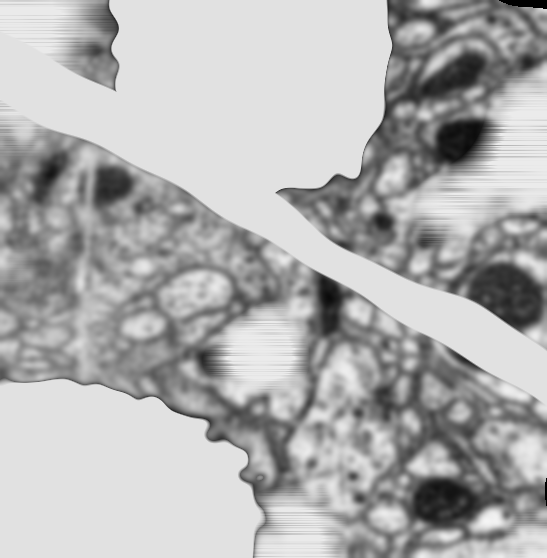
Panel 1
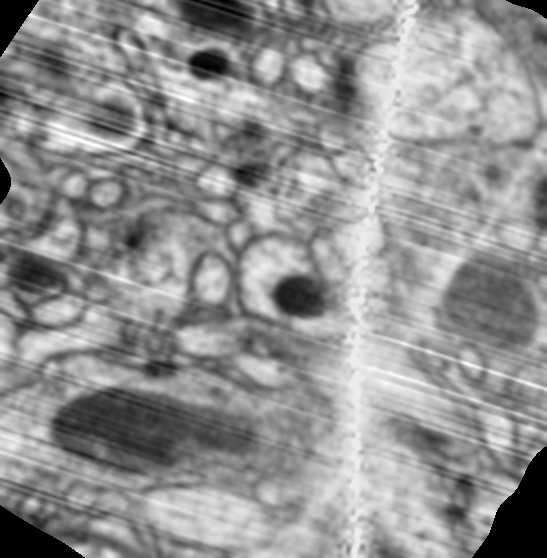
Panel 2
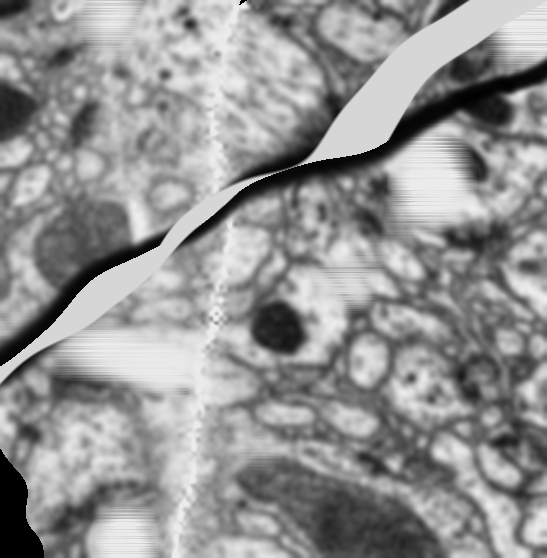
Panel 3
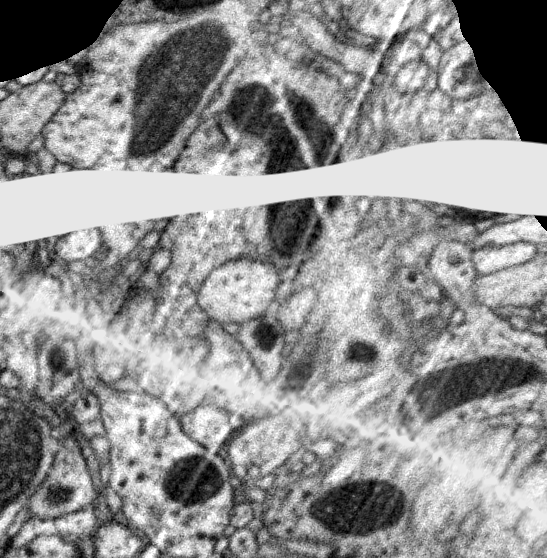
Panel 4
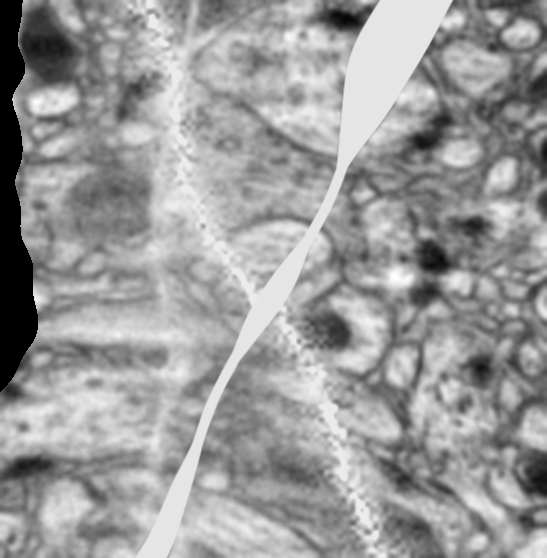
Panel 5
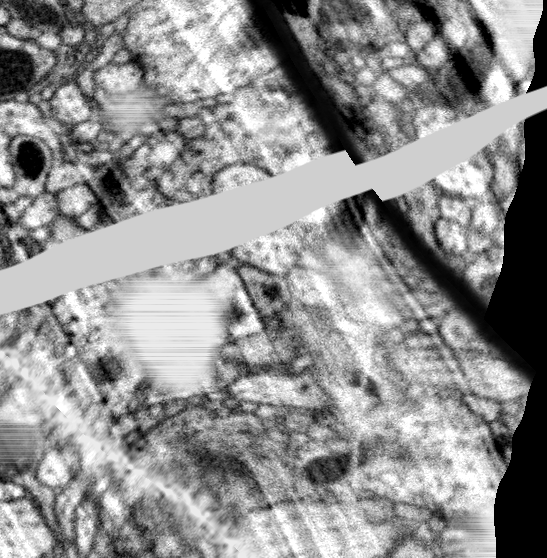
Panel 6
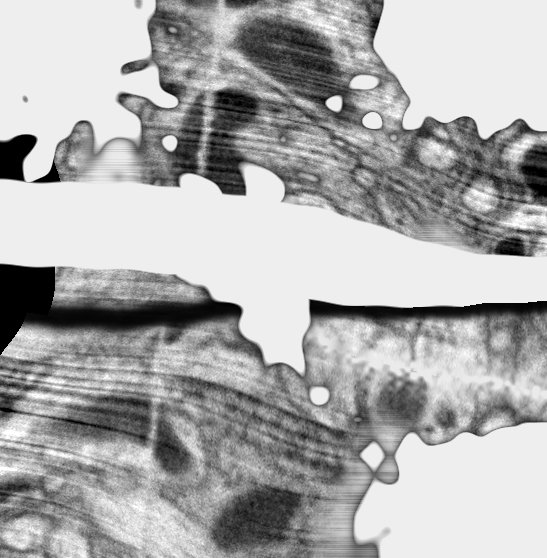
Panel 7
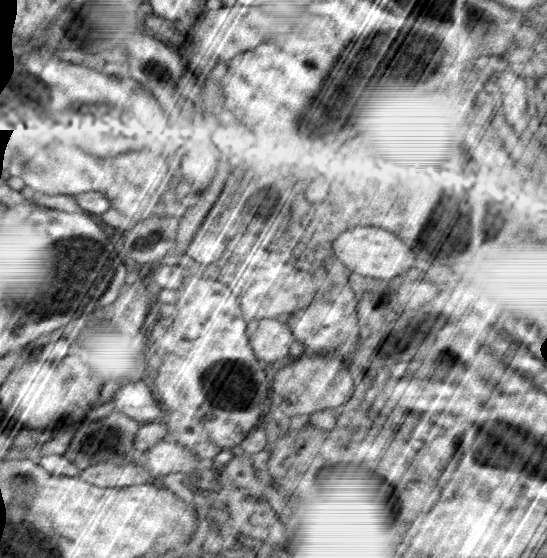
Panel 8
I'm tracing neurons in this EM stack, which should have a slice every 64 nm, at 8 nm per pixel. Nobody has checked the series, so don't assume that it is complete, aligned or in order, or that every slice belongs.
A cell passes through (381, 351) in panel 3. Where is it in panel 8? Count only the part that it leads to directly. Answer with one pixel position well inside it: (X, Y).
(272, 339)

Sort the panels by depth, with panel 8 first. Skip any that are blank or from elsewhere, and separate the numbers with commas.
8, 4, 7, 6, 1, 5, 2, 3

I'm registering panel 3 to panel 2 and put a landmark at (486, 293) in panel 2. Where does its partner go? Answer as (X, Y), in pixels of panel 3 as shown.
(96, 239)

